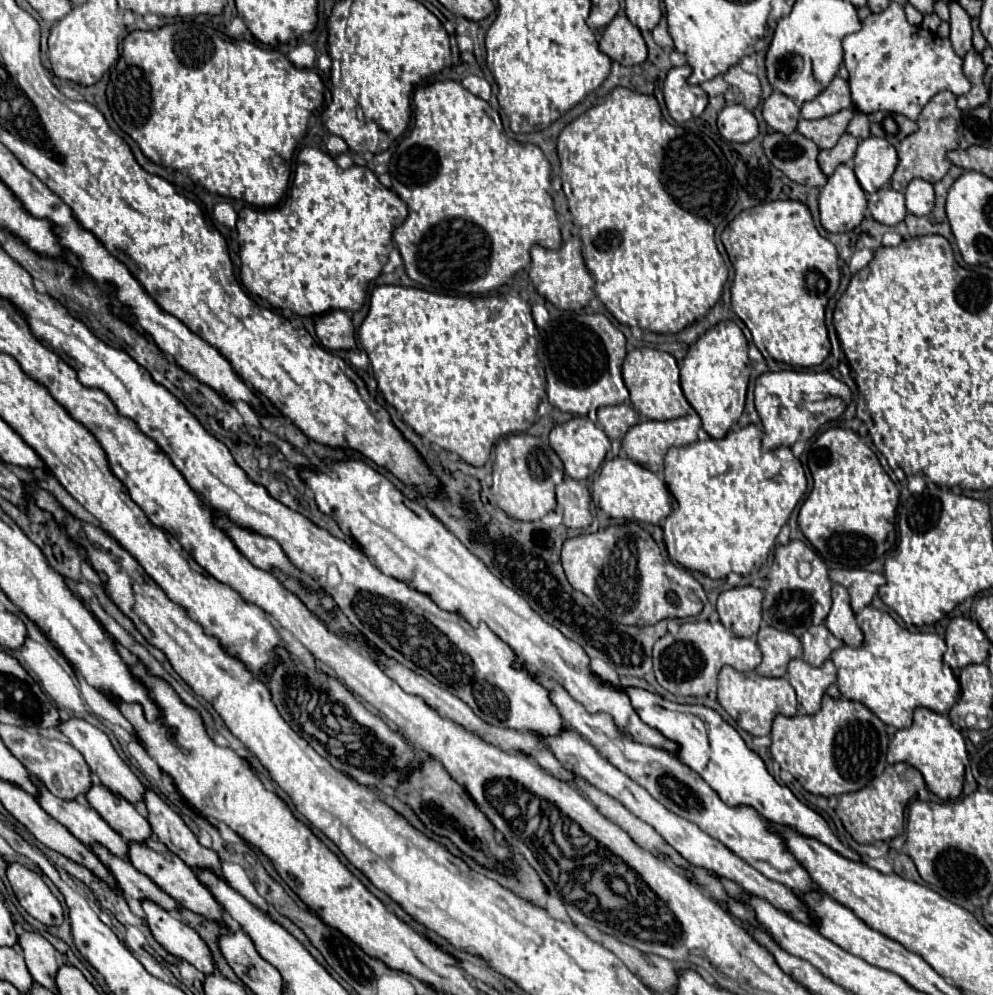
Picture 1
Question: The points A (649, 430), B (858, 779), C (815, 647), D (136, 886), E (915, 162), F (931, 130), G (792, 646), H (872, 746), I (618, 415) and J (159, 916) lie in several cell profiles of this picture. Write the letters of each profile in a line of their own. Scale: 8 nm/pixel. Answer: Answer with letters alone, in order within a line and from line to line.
A
B H
C
D
E F
G
I
J

